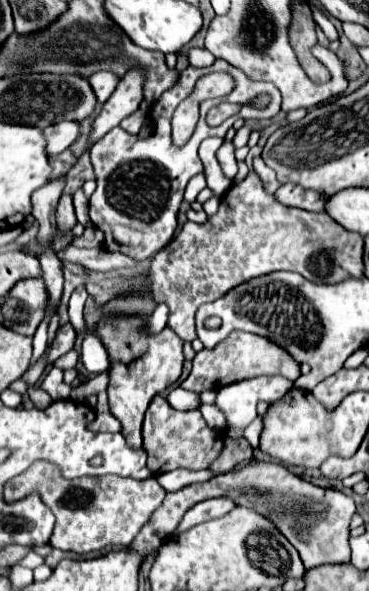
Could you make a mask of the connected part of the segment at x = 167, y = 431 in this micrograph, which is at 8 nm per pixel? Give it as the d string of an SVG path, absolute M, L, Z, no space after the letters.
M155 395L143 421L143 449L147 451L147 467L157 475L173 469L209 469L209 465L223 451L223 437L207 427L203 415L199 411L177 411L173 409L165 397Z

